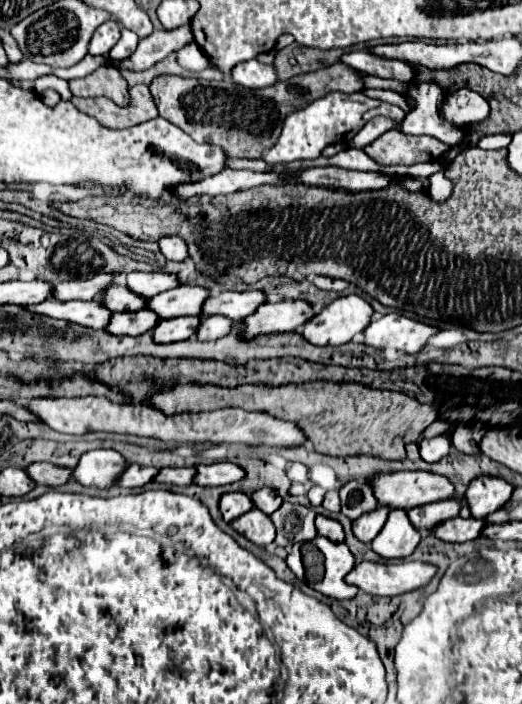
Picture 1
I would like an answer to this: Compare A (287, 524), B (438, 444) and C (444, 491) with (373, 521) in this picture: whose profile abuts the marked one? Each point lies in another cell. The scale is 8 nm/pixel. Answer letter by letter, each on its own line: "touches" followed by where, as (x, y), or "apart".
A: apart
B: apart
C: touches (386, 505)

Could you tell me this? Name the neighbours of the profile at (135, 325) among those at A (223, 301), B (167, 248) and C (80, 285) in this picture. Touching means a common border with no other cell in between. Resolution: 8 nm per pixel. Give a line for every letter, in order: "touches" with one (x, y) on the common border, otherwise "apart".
A: apart
B: apart
C: apart

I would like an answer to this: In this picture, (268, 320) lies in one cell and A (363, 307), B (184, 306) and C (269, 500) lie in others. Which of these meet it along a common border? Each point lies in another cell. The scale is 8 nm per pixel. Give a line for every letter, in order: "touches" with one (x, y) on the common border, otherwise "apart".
A: touches (308, 320)
B: apart
C: apart

